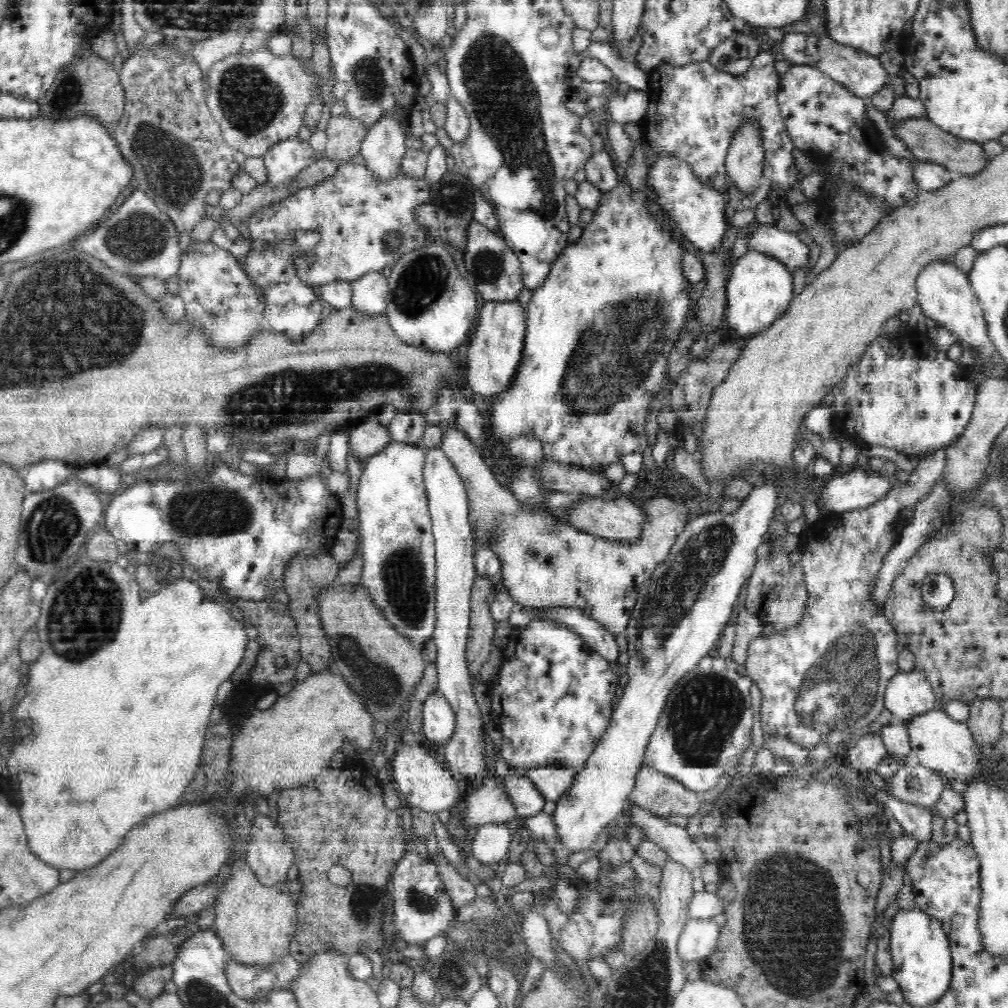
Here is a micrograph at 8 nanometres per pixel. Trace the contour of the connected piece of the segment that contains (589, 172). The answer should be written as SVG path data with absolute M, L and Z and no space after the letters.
M604 150L590 156L581 177L584 180L591 181L602 192L612 190L618 184L618 175L616 175L614 169L614 162Z

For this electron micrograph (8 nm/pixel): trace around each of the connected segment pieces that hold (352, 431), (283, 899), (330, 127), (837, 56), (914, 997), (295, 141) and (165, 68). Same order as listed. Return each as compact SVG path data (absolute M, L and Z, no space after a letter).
M374 418L356 421L346 427L349 434L349 449L356 460L361 462L393 442L387 426L381 425Z
M236 860L230 866L226 890L222 886L216 896L214 931L236 961L246 965L267 965L290 953L291 940L296 936L297 914L288 885L283 881L271 885L262 883L254 869L246 868L244 860Z
M347 113L330 117L325 132L328 140L325 157L339 162L340 165L359 160L362 140L367 132L361 122L354 120Z
M795 31L784 33L780 48L785 59L791 64L814 65L834 80L845 84L850 92L859 97L872 96L889 84L890 76L877 55L872 56L866 51L840 44L832 40L829 35L808 36L807 33Z
M900 909L890 923L890 954L893 960L893 978L897 981L904 1000L914 1007L926 1007L949 990L953 960L948 935L942 931L942 921L920 909Z
M299 136L276 143L261 158L267 171L267 179L263 184L270 188L288 186L294 176L316 161L315 156L308 141Z
M158 43L152 48L138 46L136 56L130 56L120 73L120 84L125 92L124 112L114 128L114 137L123 156L136 164L136 186L168 215L179 234L192 232L206 216L205 198L210 191L226 191L232 178L243 173L246 156L234 150L225 140L221 128L207 107L202 88L202 71L192 56L174 49L170 43Z

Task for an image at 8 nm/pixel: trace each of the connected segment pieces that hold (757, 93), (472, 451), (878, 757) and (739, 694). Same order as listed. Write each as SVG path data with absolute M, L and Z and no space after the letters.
M760 50L752 62L752 68L748 72L736 74L736 76L727 72L720 72L707 60L679 67L663 63L646 73L649 104L645 115L638 122L646 164L662 153L670 153L670 155L688 163L697 182L704 183L705 187L720 190L726 184L725 160L727 150L731 147L731 140L738 134L738 128L751 120L757 126L757 134L759 134L761 146L764 147L763 175L771 181L778 182L786 192L796 186L799 171L796 169L792 158L795 143L785 127L778 104L777 86L781 74L774 66L775 62L776 59L770 52Z
M446 427L440 447L464 481L470 508L469 521L476 543L478 546L487 544L497 552L501 560L503 586L508 589L515 603L536 611L550 607L576 608L590 615L608 632L624 633L631 619L632 609L639 598L640 587L651 578L656 567L668 558L672 545L686 526L686 516L689 514L686 504L677 504L670 497L658 495L647 500L635 500L634 504L644 513L639 535L635 539L618 541L596 533L584 534L584 531L578 532L574 525L560 523L549 510L524 511L524 505L520 505L509 489L498 482L489 464L484 461L482 452L460 427Z
M867 731L856 740L856 744L849 748L847 753L852 769L863 775L868 770L876 768L881 760L888 756L881 735Z
M706 655L700 662L676 683L665 702L656 731L643 758L644 764L679 781L684 787L702 794L718 786L724 774L739 768L742 754L751 746L754 726L754 712L750 686L753 680L748 676L745 665L731 658Z

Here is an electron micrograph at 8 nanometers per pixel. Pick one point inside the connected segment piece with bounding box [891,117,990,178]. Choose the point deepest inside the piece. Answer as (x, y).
(926, 141)

